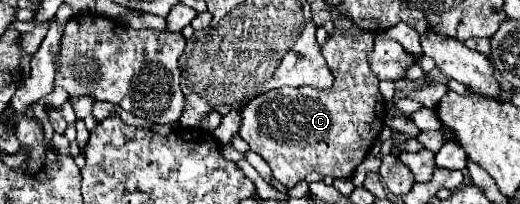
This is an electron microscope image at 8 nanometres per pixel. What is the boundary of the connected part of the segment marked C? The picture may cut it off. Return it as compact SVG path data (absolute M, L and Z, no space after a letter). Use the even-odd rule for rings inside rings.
M336 16L334 18L336 32L328 36L322 44L322 56L330 64L334 84L326 90L298 86L298 88L282 88L270 90L266 94L256 96L242 108L242 126L240 138L248 142L250 150L260 154L272 168L274 178L288 188L294 188L300 180L304 180L310 172L320 172L322 176L330 178L352 178L356 166L366 158L370 146L380 136L386 120L384 98L378 90L378 78L368 66L368 54L374 46L374 34L358 28L350 16Z

